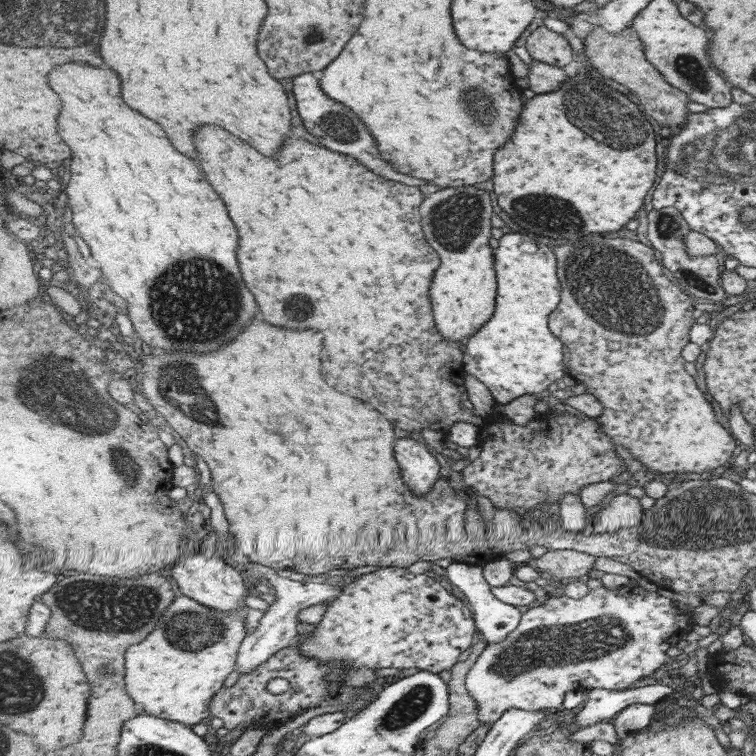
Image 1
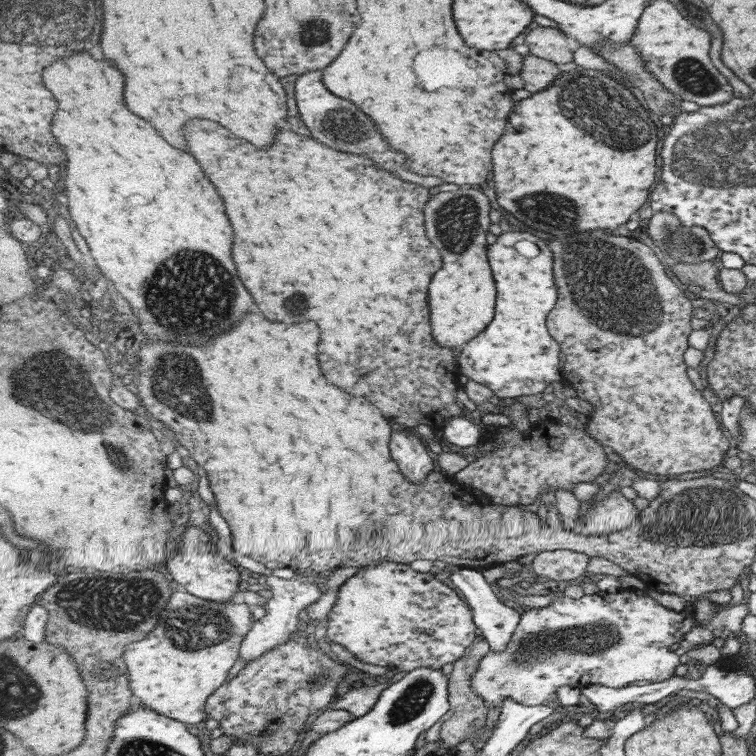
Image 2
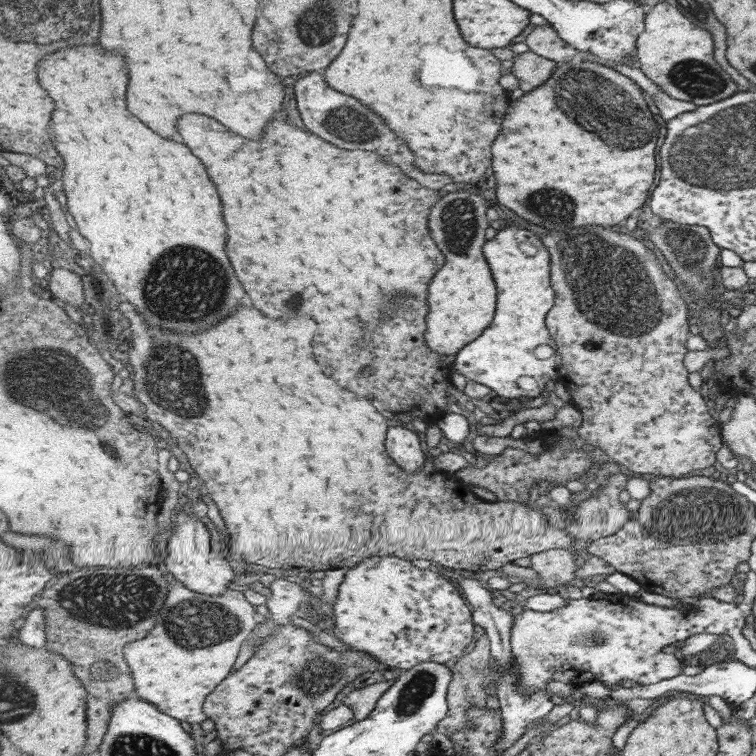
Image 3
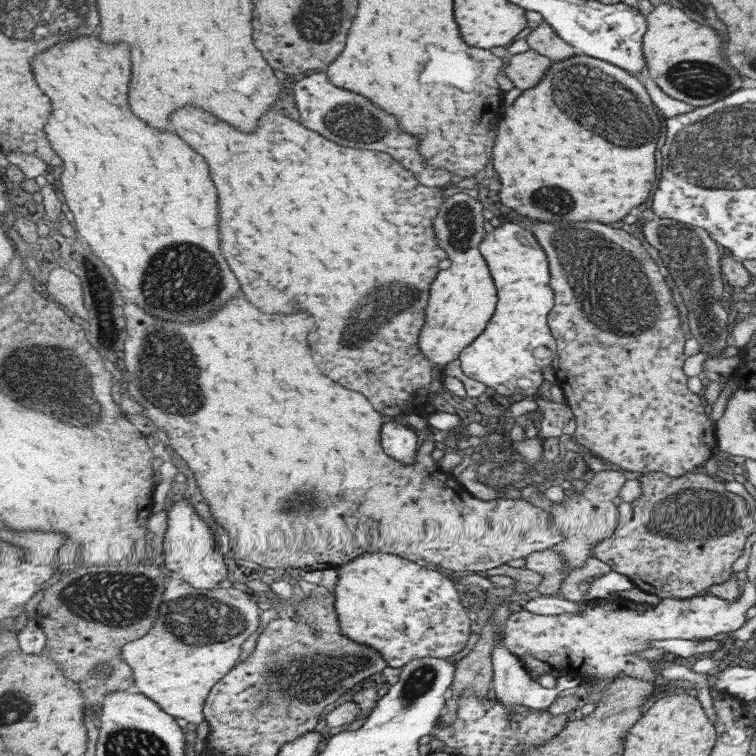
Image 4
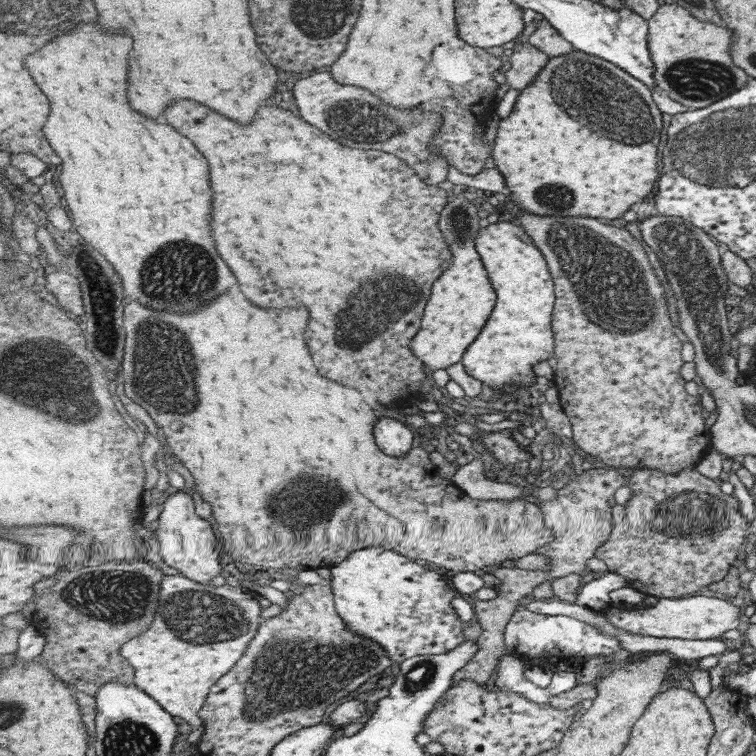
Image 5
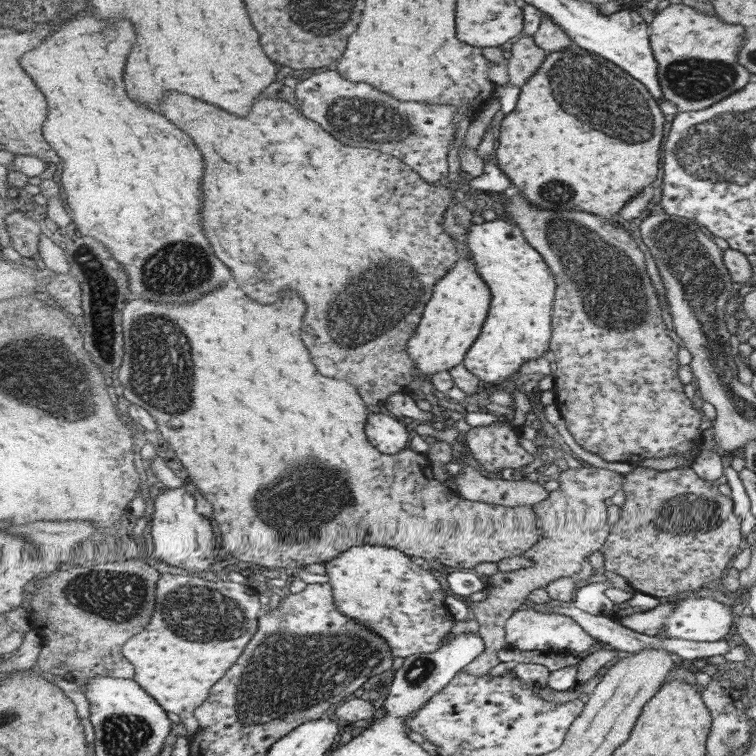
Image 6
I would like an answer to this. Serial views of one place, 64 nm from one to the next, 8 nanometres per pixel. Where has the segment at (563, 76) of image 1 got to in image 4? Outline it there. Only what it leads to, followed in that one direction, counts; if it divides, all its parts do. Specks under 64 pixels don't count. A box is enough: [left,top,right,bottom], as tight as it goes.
[505,50,554,91]

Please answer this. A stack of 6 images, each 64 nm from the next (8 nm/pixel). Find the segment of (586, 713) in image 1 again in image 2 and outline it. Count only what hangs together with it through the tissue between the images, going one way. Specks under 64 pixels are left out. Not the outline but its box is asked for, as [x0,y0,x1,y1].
[581,661,755,719]

